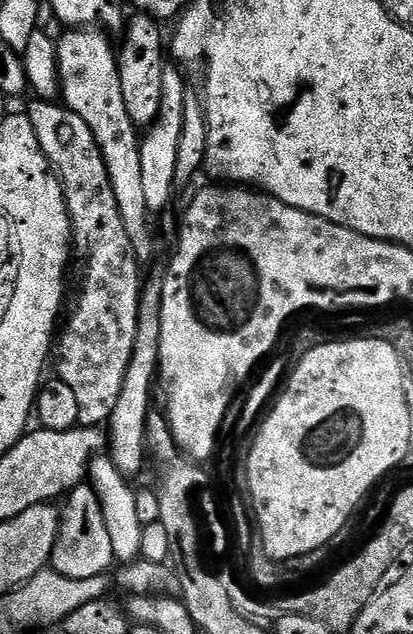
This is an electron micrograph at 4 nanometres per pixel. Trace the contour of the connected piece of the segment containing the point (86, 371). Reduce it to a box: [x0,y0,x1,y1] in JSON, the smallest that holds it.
[28,99,144,427]

